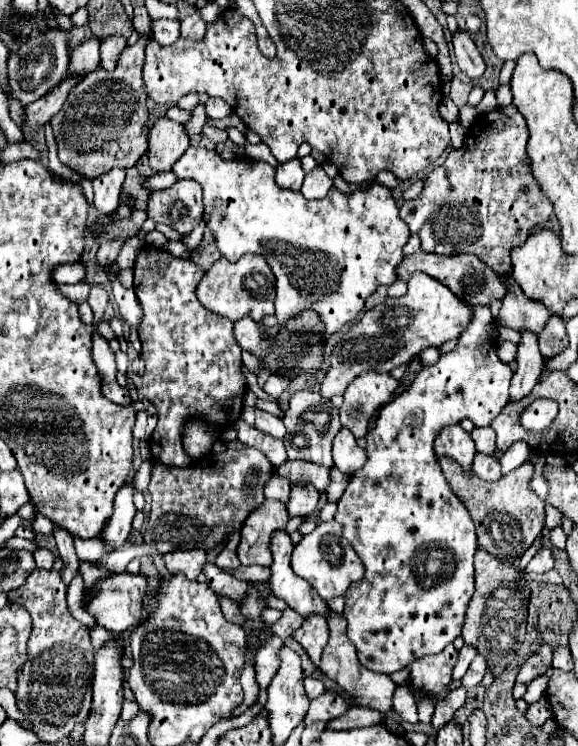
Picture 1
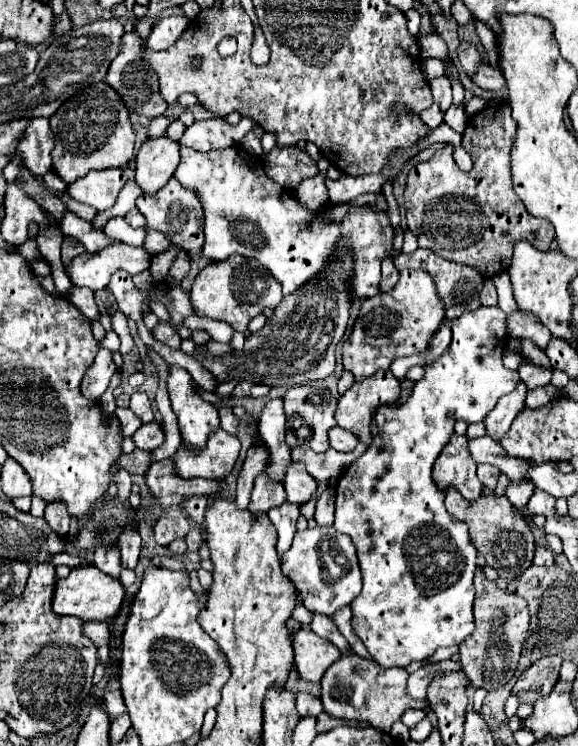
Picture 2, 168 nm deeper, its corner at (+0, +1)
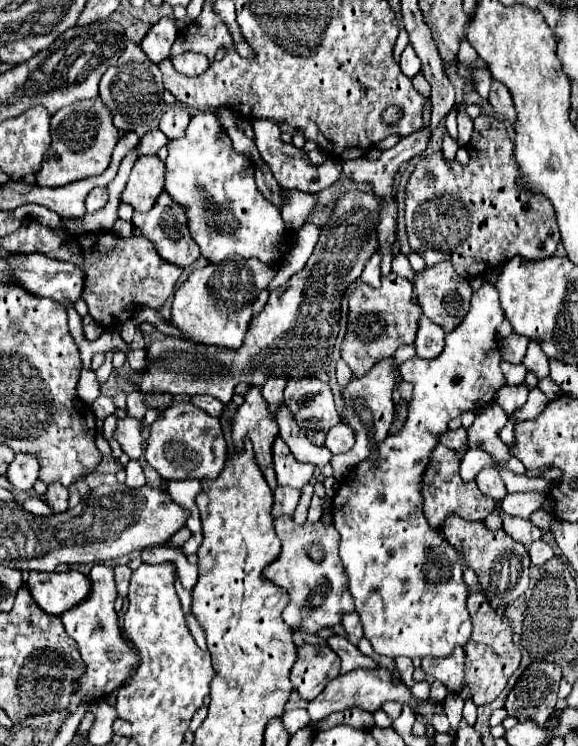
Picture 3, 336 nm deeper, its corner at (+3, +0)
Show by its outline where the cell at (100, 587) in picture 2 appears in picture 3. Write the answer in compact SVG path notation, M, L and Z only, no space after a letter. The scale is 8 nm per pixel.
M29 571L25 579L33 601L51 615L61 615L63 611L79 605L91 591L89 577L79 571L65 573L35 573Z

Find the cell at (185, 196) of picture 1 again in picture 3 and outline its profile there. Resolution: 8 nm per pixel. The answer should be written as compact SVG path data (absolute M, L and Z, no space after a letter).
M167 193L159 195L159 199L153 205L151 211L147 211L147 213L135 213L133 215L133 223L135 223L135 227L141 229L143 237L151 239L151 243L155 245L155 249L159 249L159 255L165 261L171 261L173 265L189 267L189 265L193 265L199 259L199 247L197 247L197 243L193 241L193 237L189 235L189 229L187 229L185 209L179 207L177 203L173 203Z

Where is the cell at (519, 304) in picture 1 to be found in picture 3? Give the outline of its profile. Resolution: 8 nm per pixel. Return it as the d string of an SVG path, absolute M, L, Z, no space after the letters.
M531 341L523 359L523 365L527 367L527 371L535 373L537 379L545 379L549 375L549 359L547 355L541 351L537 341Z

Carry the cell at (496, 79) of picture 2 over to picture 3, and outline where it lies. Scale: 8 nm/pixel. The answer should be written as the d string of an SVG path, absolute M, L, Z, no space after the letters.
M499 81L491 83L491 93L489 93L489 103L497 115L503 115L511 125L515 125L515 109L513 109L513 99L511 93L507 91L505 85Z

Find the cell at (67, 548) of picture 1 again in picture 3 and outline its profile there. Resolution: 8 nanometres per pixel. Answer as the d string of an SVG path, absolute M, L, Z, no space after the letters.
M51 483L49 489L47 489L47 493L45 493L45 497L47 497L49 507L53 507L55 513L63 513L67 509L67 501L69 501L67 487L63 487L59 483Z

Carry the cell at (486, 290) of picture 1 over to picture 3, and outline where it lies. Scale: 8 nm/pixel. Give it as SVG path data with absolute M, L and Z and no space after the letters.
M447 261L439 263L435 267L427 267L425 273L417 273L415 275L415 293L419 297L417 303L423 311L423 315L427 315L433 323L441 325L445 333L451 333L463 321L463 317L469 311L469 299L473 295L467 279L459 277Z

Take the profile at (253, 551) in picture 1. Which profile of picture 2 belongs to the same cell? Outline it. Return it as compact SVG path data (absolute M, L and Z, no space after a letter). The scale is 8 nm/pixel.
M264 472L260 476L256 476L254 488L252 488L252 498L250 498L250 504L248 504L248 512L254 518L258 518L260 514L268 512L274 506L282 506L284 502L286 502L284 486L270 482L270 478L266 478Z

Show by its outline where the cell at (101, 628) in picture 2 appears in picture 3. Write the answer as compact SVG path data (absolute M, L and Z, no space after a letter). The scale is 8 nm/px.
M97 563L89 573L89 581L91 581L91 597L87 597L83 605L75 605L75 609L69 609L61 617L67 635L75 639L81 659L85 663L85 673L83 677L79 677L79 681L75 681L75 693L71 697L71 705L69 709L65 709L67 715L73 715L81 701L91 703L95 699L111 695L115 689L125 685L131 673L139 667L139 653L135 653L133 645L123 637L119 627L119 617L117 613L113 613L113 601L117 597L113 569Z

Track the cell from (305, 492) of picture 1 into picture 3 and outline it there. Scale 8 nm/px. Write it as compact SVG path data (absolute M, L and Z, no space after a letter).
M279 437L273 443L273 465L275 465L277 483L295 489L303 489L303 485L309 483L309 479L313 477L315 469L313 465L295 461L295 457L291 457L291 451L287 449L287 443Z

